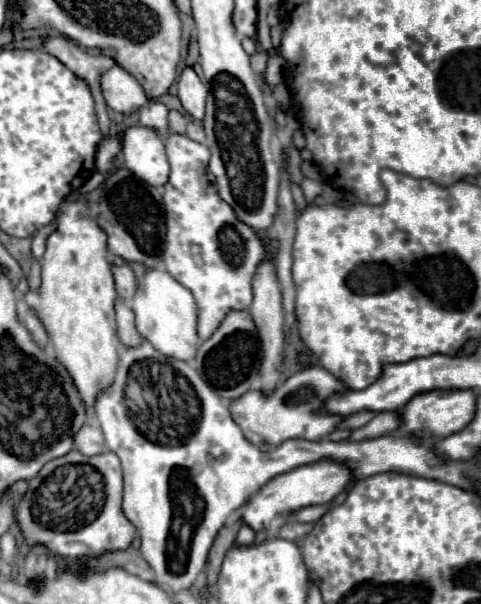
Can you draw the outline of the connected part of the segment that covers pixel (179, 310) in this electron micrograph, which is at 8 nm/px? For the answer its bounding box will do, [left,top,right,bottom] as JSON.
[131,270,201,362]

